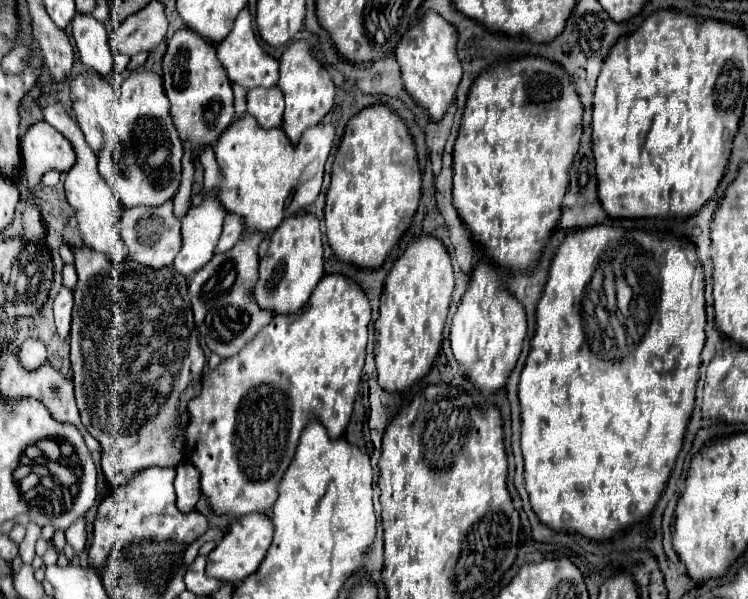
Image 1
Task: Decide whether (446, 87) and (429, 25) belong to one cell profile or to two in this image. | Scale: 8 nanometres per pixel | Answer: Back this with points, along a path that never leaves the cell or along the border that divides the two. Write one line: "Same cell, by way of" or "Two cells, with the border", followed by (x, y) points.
Same cell, by way of (438, 79), (442, 35)

